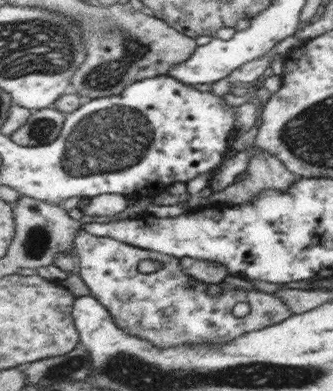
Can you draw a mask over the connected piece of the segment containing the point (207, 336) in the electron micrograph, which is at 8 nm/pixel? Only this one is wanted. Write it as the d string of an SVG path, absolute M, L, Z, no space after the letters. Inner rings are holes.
M81 230L76 233L72 242L74 255L79 259L78 274L89 289L90 295L105 306L117 328L121 328L125 334L149 340L155 348L171 348L179 344L225 344L241 334L267 328L291 316L291 312L287 314L287 306L279 298L256 290L239 290L233 285L221 282L221 292L217 296L209 296L206 292L209 284L187 275L180 266L180 260L173 256L137 248L114 238L95 237ZM140 260L157 260L162 266L151 273L140 273L137 270ZM237 302L246 302L249 306L249 311L243 318L231 316L233 305Z

